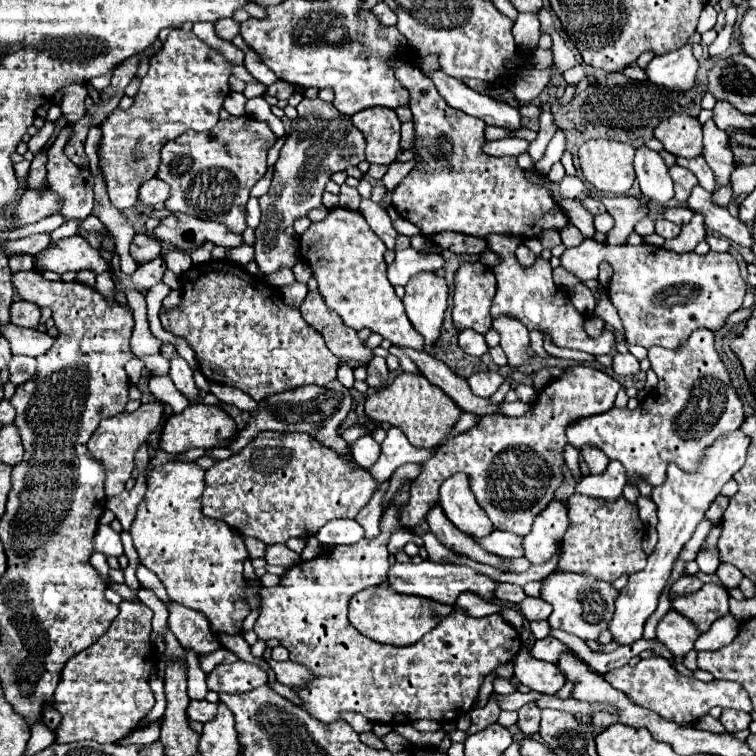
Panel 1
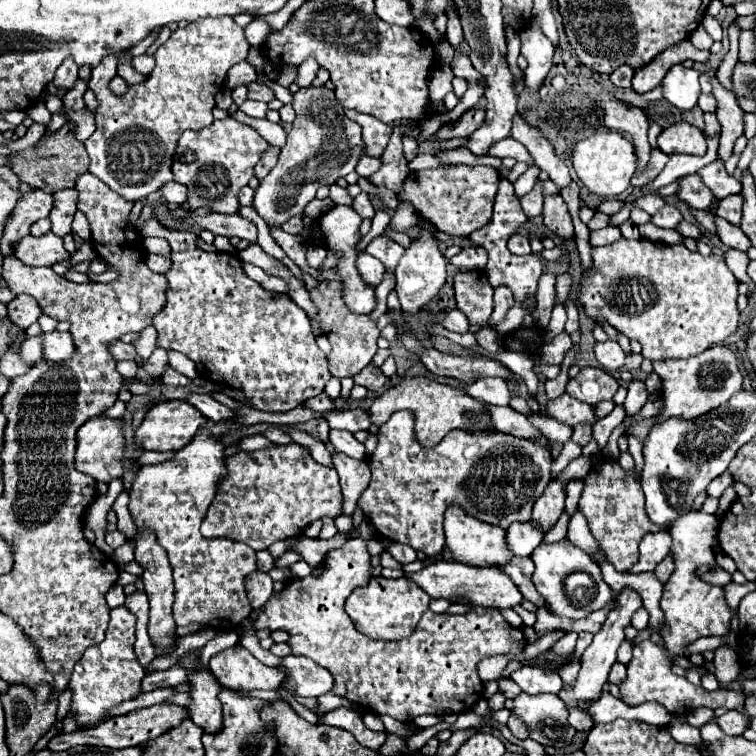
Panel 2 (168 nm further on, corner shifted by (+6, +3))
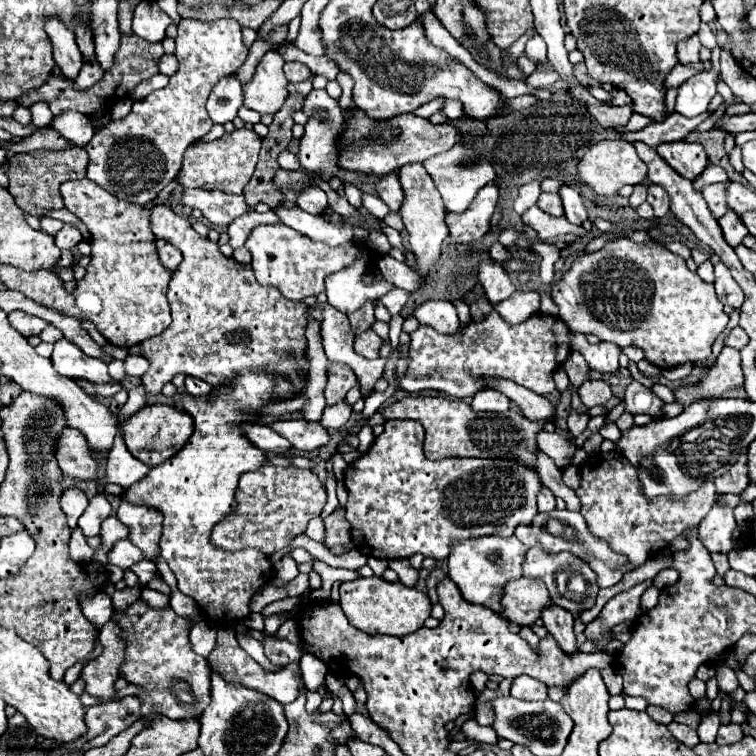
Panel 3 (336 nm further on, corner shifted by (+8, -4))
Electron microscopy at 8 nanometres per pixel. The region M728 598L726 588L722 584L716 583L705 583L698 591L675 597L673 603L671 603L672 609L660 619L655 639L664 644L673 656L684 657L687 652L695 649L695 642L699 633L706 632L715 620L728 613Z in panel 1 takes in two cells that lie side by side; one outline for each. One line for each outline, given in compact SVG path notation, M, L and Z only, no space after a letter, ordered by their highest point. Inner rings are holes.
M703 584L698 591L675 597L671 607L683 614L698 628L706 632L712 623L728 613L728 592L722 584Z
M672 608L660 619L655 639L664 644L673 656L680 658L695 649L698 635L698 628L683 614Z

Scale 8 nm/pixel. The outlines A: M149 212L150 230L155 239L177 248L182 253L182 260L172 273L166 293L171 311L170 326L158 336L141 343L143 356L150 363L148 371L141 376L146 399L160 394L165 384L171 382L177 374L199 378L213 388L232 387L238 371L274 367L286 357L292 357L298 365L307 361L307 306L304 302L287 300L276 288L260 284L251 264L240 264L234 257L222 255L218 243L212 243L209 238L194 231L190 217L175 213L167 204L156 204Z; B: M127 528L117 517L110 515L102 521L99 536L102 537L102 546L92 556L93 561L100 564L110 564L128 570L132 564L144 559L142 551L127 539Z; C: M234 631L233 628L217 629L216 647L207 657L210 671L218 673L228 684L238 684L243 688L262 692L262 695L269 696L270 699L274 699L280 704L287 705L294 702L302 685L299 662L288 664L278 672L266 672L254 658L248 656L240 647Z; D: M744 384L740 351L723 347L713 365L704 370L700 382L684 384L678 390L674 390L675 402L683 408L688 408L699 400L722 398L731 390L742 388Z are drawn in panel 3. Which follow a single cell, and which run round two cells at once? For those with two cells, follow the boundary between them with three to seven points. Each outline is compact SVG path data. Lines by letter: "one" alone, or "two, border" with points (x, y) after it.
A: one
B: two, border (126, 539), (119, 539), (106, 553), (107, 563)
C: one
D: one

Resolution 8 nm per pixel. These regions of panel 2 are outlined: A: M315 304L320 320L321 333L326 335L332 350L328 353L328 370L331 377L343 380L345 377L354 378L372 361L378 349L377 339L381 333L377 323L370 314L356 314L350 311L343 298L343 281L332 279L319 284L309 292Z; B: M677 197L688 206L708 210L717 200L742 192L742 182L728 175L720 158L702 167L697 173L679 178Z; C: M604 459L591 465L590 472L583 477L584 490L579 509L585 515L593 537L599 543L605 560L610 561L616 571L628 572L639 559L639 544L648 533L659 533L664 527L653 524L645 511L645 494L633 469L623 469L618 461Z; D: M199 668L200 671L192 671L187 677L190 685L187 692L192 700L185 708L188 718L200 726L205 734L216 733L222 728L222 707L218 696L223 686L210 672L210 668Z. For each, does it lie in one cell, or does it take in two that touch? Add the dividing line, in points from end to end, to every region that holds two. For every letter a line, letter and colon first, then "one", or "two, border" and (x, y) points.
A: one
B: two, border (696, 174), (707, 186), (717, 199)
C: one
D: one

